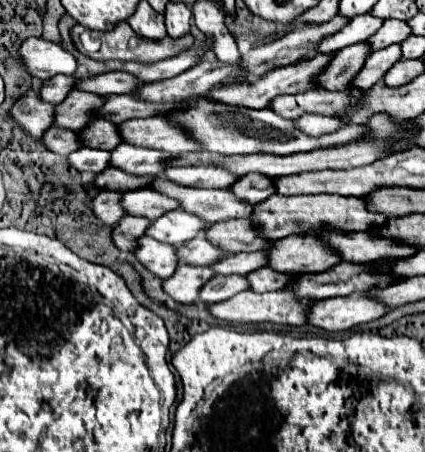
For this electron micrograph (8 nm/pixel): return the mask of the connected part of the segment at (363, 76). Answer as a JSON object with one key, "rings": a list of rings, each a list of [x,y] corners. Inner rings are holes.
{"rings":[[[392,44],[390,48],[374,52],[372,56],[366,58],[362,70],[354,76],[354,82],[350,82],[348,88],[362,88],[362,90],[372,88],[376,82],[380,82],[384,78],[388,68],[398,60],[400,60],[400,46],[398,44]]]}

